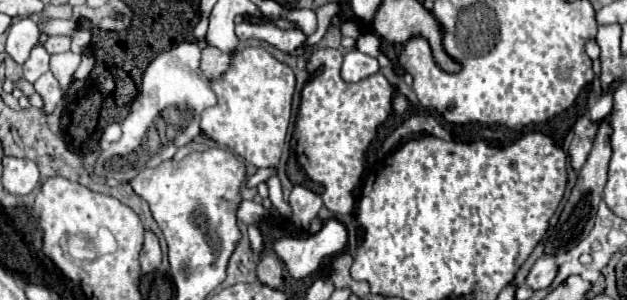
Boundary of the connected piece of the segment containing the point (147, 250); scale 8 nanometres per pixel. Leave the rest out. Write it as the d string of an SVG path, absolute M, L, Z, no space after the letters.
M145 229L145 245L141 249L141 271L143 273L151 273L155 271L159 265L161 265L161 259L163 259L163 253L161 253L161 247L159 247L159 239L153 231Z

